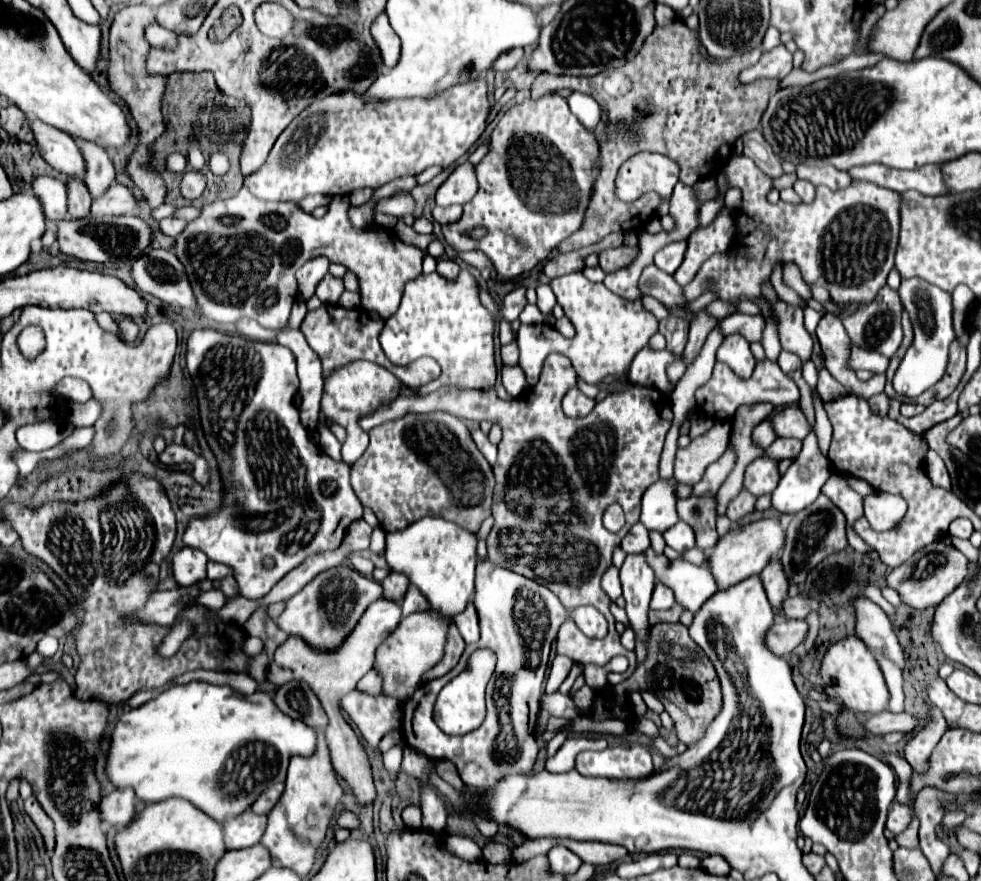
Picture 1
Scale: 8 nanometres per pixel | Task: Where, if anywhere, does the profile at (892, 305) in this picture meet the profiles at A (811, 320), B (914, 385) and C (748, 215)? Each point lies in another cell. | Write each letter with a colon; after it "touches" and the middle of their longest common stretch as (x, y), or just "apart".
A: apart
B: touches (900, 299)
C: touches (876, 294)

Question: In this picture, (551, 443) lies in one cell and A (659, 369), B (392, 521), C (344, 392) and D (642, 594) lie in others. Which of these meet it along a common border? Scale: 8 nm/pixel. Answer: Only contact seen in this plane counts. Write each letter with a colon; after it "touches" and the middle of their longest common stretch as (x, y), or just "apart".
A: touches (651, 386)
B: touches (420, 413)
C: touches (370, 410)
D: touches (635, 657)

